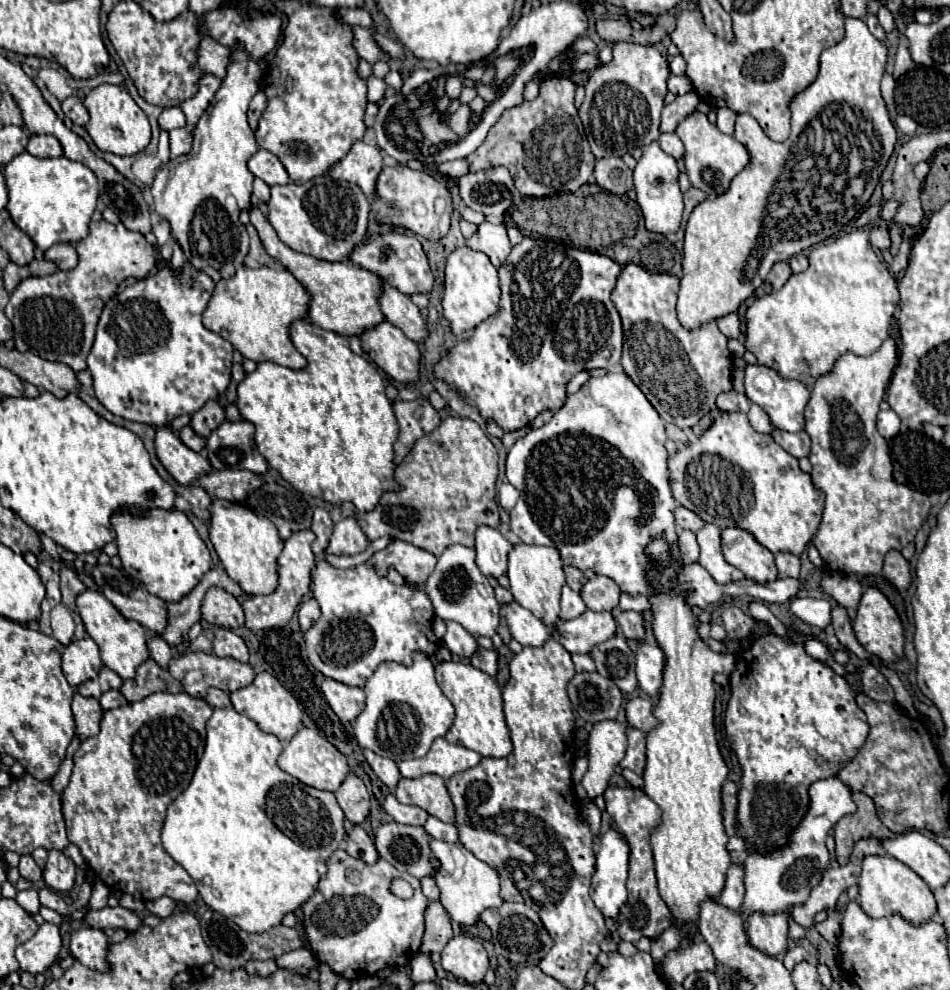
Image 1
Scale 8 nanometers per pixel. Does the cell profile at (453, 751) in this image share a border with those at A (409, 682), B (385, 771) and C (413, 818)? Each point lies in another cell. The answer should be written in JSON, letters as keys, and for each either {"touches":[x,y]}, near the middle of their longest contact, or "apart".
{"A":{"touches":[422,755]},"B":{"touches":[398,769]},"C":"apart"}

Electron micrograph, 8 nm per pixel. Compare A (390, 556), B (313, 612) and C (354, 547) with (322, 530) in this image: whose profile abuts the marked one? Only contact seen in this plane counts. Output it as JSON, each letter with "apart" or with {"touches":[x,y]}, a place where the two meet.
{"A":"apart","B":"apart","C":{"touches":[330,535]}}

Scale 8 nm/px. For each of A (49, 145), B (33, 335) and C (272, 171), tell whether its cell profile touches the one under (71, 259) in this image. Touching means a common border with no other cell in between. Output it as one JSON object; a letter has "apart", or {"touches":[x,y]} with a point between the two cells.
{"A":"apart","B":{"touches":[75,264]},"C":"apart"}

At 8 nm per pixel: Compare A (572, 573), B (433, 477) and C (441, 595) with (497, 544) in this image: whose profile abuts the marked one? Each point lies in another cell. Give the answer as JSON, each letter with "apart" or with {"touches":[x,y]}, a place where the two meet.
{"A":"apart","B":{"touches":[478,527]},"C":{"touches":[477,564]}}

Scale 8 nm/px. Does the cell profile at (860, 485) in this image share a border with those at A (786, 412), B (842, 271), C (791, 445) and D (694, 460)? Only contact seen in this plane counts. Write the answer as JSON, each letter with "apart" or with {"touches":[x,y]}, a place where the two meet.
{"A":{"touches":[805,408]},"B":{"touches":[851,353]},"C":{"touches":[810,441]},"D":{"touches":[822,506]}}

